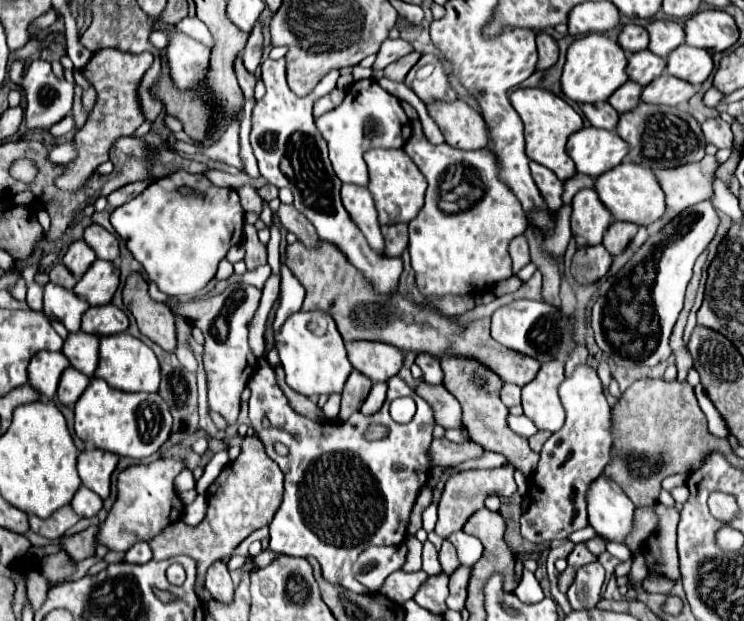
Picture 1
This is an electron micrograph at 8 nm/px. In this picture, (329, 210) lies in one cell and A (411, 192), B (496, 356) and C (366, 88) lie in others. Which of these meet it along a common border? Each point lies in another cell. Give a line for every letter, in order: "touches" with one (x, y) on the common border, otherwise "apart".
A: apart
B: touches (358, 269)
C: touches (328, 151)

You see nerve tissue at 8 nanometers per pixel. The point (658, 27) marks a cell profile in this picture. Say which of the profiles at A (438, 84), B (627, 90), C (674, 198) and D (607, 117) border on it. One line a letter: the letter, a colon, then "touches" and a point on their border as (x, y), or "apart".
A: apart
B: apart
C: apart
D: apart

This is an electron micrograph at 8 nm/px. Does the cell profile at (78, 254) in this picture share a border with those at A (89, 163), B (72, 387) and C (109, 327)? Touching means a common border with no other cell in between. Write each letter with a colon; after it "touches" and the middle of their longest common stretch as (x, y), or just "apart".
A: apart
B: apart
C: apart

